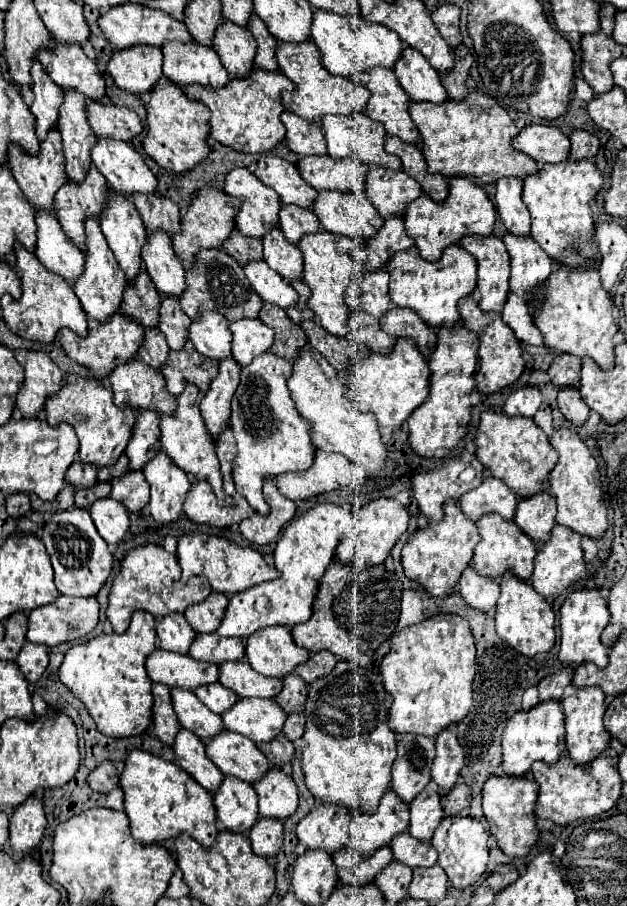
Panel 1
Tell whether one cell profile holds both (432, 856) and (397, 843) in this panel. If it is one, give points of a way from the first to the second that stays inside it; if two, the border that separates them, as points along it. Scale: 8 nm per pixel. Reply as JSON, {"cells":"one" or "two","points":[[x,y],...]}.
{"cells":"one","points":[[414,859]]}

